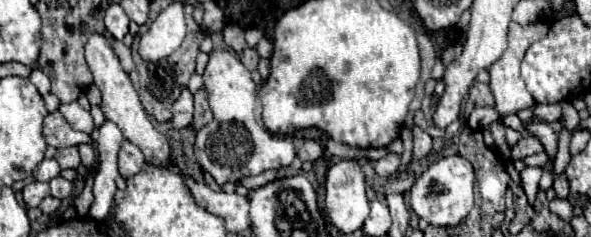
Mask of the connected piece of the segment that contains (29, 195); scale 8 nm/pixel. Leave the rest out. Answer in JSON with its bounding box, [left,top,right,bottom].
[21,181,49,207]

